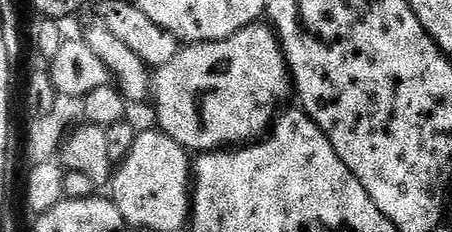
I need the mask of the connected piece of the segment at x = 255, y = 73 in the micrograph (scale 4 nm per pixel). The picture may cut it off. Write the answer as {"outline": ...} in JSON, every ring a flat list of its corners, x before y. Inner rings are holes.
{"outline":[[255,24,219,42,183,45,168,64,153,71,150,98,158,117,157,129,172,136,176,144,190,152,225,150,259,141,273,127,285,102,292,98,292,79,278,35,269,25]]}

